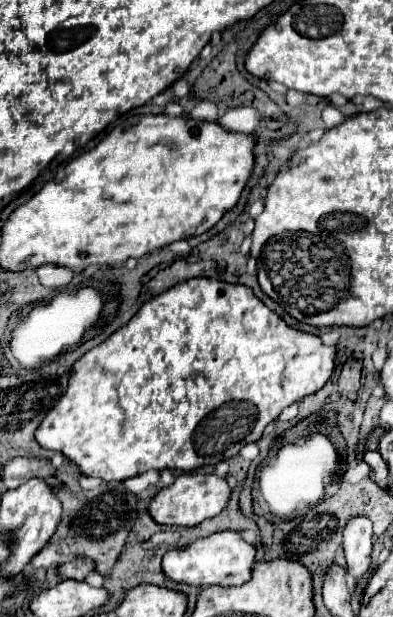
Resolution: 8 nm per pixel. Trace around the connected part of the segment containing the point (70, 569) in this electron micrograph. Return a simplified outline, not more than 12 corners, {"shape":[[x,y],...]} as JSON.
{"shape":[[79,558],[59,566],[59,574],[71,580],[85,580],[95,572],[91,558]]}

